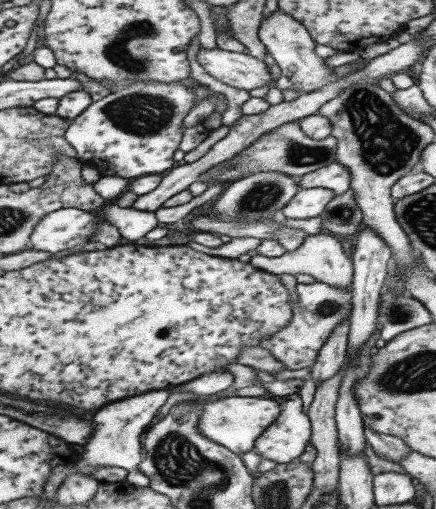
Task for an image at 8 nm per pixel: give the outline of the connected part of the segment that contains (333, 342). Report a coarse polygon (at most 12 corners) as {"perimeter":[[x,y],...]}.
{"perimeter":[[348,317],[335,326],[310,365],[316,386],[344,363]]}

